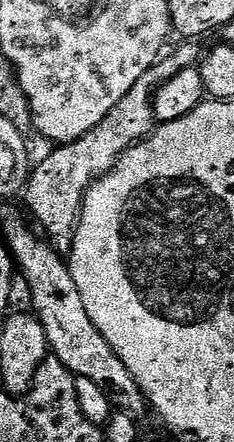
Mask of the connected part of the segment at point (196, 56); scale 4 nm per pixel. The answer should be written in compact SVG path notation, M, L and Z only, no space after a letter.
M187 41L182 45L184 47L177 48L172 55L164 54L159 62L145 73L145 77L141 77L141 81L137 81L137 85L133 85L133 89L129 89L129 93L125 93L125 97L121 97L121 101L117 101L113 109L109 109L101 125L97 125L89 133L85 133L85 137L73 143L56 146L40 163L38 160L34 164L31 178L27 180L26 210L29 215L31 210L30 218L37 224L38 230L60 252L70 252L75 231L79 228L79 218L83 212L87 191L119 164L119 158L130 147L142 143L155 130L157 124L153 88L181 73L184 67L194 67L200 62L201 51L195 48L198 46L194 42Z

